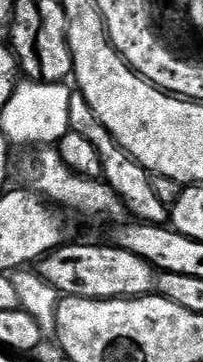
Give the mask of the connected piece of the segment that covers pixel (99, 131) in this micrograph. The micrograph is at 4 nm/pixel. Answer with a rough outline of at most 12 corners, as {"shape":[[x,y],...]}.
{"shape":[[79,91],[69,127],[94,144],[101,177],[136,220],[164,225],[151,174],[99,123]]}

